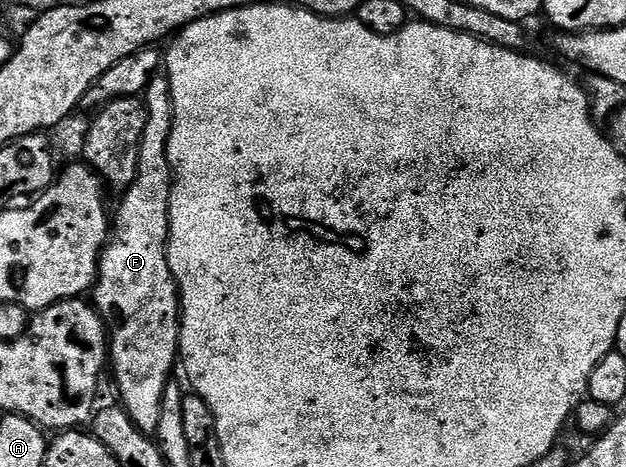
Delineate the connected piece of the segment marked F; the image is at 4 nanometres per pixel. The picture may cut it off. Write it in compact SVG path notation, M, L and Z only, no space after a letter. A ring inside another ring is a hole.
M159 75L151 79L150 86L146 88L144 94L144 104L146 106L146 122L144 123L144 135L140 139L140 163L136 171L136 179L132 179L130 186L121 194L122 202L118 205L118 213L116 209L116 224L113 226L112 236L109 238L106 248L102 251L101 261L98 262L98 279L92 289L92 294L94 293L92 304L106 323L108 361L112 369L114 365L114 381L118 384L119 395L122 396L122 401L120 401L121 408L125 409L127 415L132 419L132 423L136 423L136 427L140 427L142 433L154 435L157 434L158 428L160 427L160 407L164 399L164 391L172 381L170 372L176 369L180 361L178 351L180 298L178 295L178 285L174 282L174 276L170 270L168 255L166 254L166 245L170 242L170 196L172 195L172 187L174 186L174 168L170 166L170 156L168 155L168 143L170 142L172 127L174 126L174 100L170 97L170 82L165 76Z

